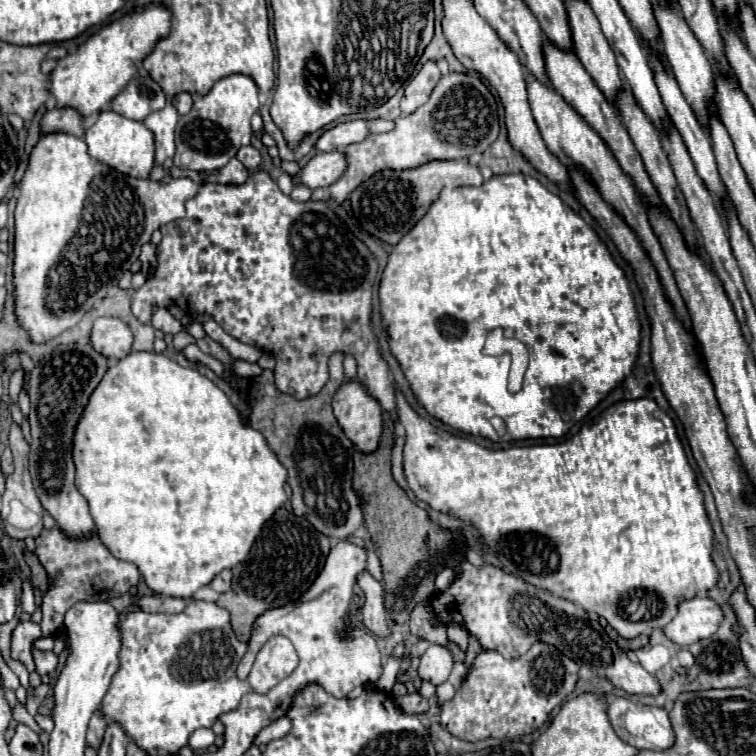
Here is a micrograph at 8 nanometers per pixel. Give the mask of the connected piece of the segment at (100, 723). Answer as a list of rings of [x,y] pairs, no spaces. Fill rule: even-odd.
[[[96,711],[96,715],[92,715],[92,719],[90,719],[90,725],[88,725],[88,733],[86,733],[86,743],[88,743],[90,747],[98,749],[98,747],[102,745],[102,739],[104,739],[104,731],[106,731],[106,725],[108,725],[106,717],[104,717],[100,711]]]

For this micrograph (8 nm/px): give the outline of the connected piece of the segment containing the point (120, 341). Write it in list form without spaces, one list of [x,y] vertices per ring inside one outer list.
[[[102,317],[94,321],[90,343],[106,359],[124,359],[132,349],[132,331],[120,319]]]

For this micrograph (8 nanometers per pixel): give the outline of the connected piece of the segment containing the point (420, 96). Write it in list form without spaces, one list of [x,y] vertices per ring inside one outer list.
[[[428,61],[428,63],[420,69],[420,73],[408,83],[408,87],[406,87],[406,91],[404,91],[404,97],[402,97],[402,103],[400,103],[402,113],[404,113],[404,115],[410,115],[410,113],[414,113],[418,107],[422,107],[422,105],[428,101],[430,93],[434,91],[438,79],[440,79],[440,69],[438,69],[438,65],[432,63],[432,61]]]

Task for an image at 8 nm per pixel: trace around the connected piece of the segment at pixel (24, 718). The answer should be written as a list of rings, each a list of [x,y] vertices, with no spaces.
[[[16,701],[16,705],[14,705],[14,719],[18,721],[18,723],[24,723],[24,725],[28,725],[30,729],[34,729],[36,733],[40,733],[40,727],[36,725],[36,721],[34,721],[34,717],[26,711],[26,707],[24,707],[24,703],[20,703],[20,701]]]

